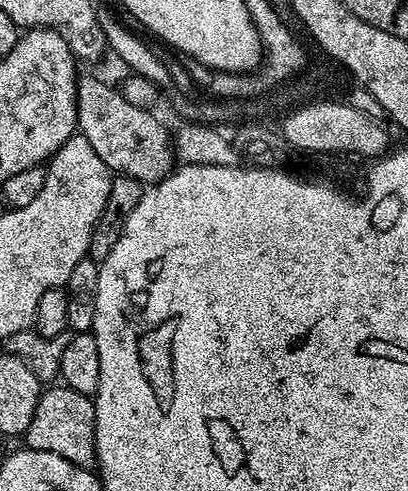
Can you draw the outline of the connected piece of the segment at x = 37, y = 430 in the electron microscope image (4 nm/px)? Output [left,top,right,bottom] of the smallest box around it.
[24,383,96,470]

